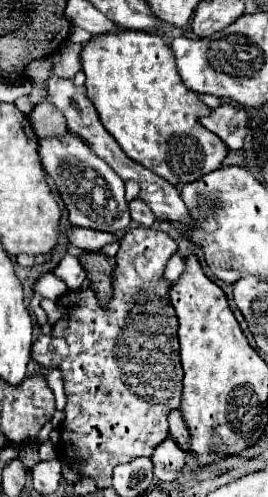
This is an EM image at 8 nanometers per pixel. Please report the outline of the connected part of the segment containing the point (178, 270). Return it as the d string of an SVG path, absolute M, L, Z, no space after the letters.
M173 253L173 255L171 255L171 259L169 259L169 263L167 263L165 277L167 277L169 281L175 281L177 277L181 277L183 269L185 269L185 263L183 263L181 255L179 255L179 253Z

